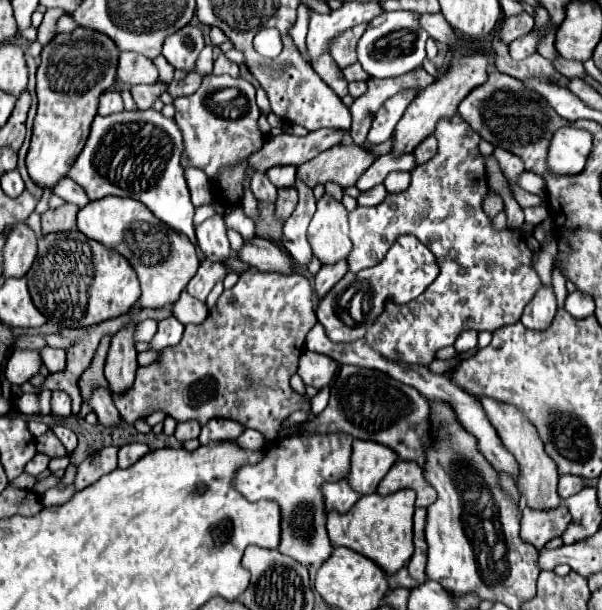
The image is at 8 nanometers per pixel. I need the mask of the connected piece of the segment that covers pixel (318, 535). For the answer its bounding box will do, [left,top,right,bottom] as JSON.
[235,433,353,569]

